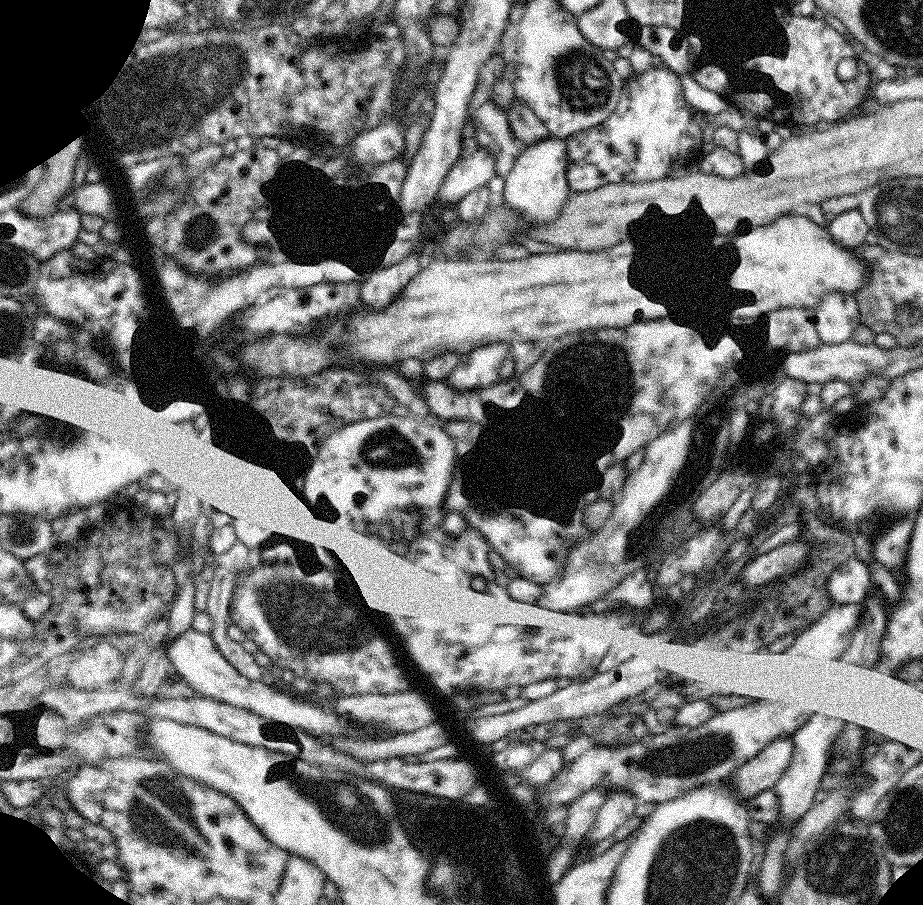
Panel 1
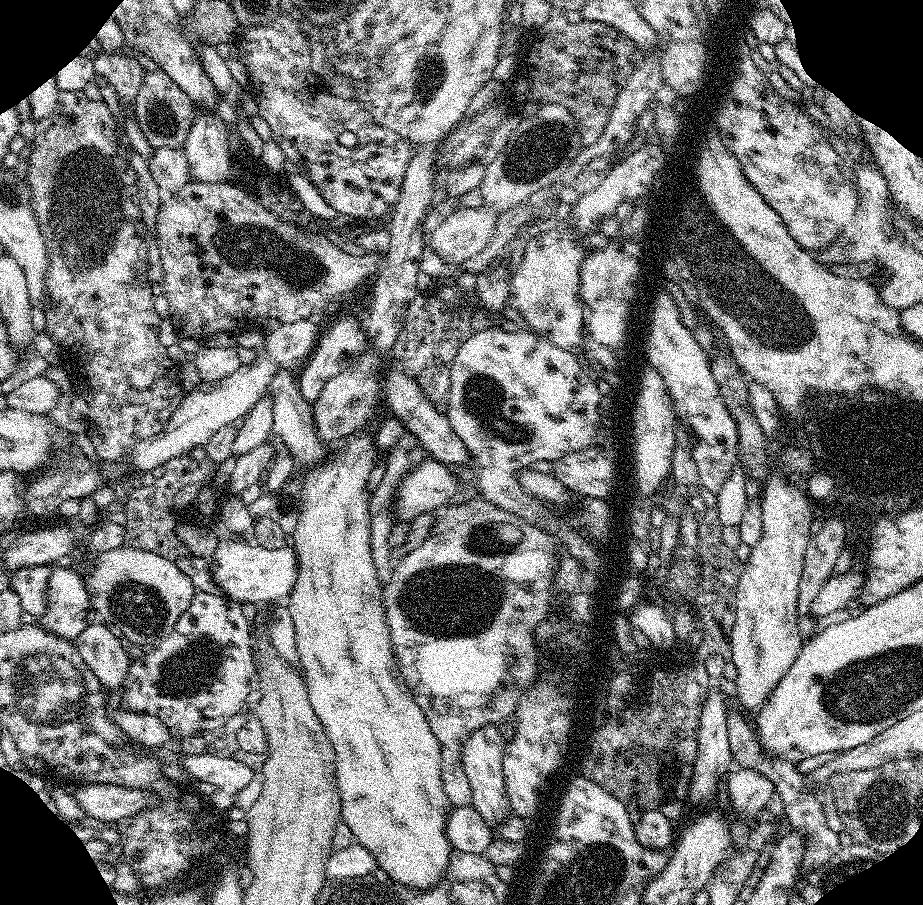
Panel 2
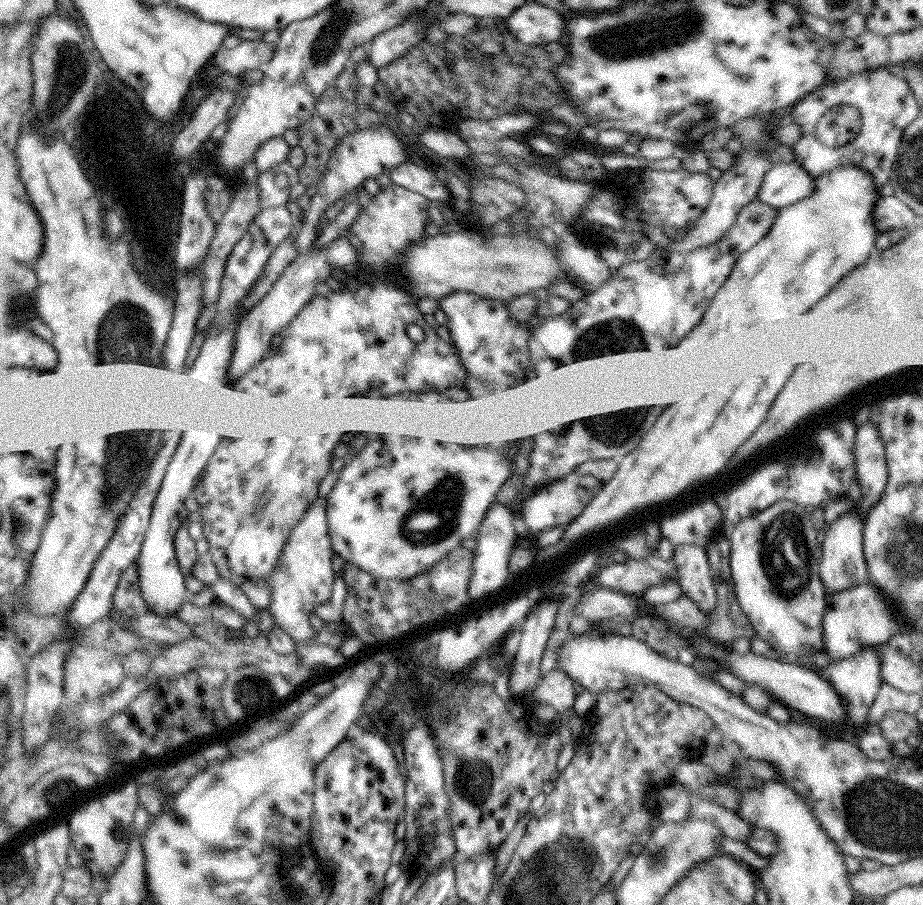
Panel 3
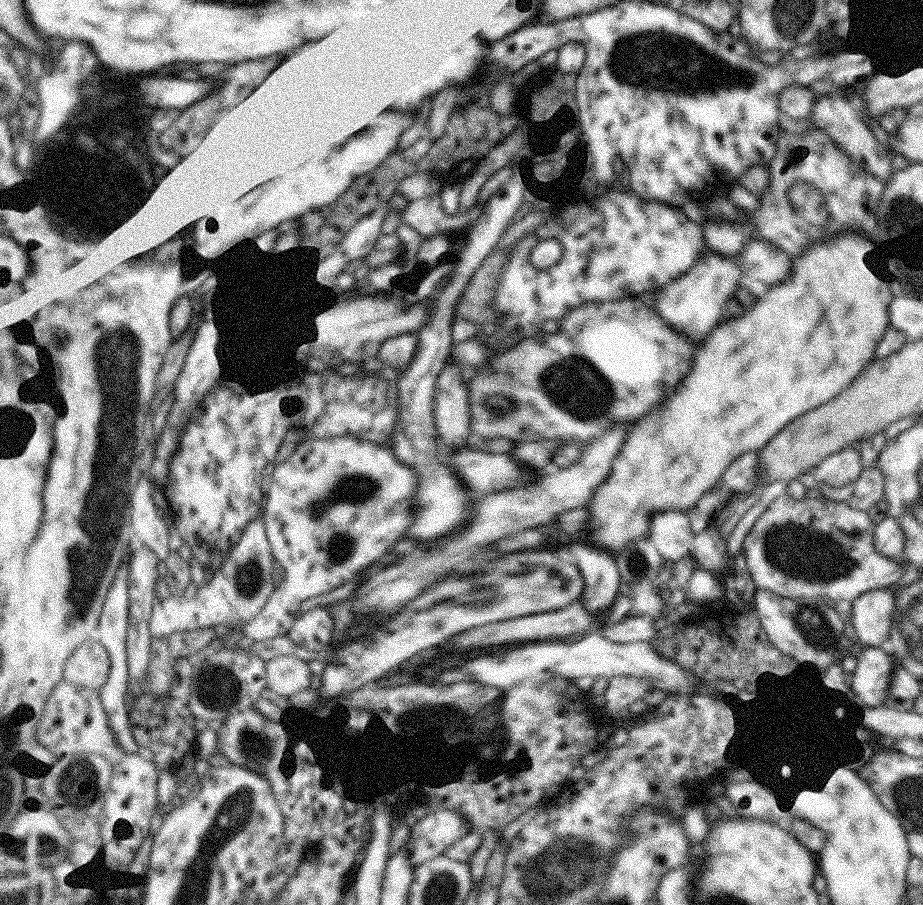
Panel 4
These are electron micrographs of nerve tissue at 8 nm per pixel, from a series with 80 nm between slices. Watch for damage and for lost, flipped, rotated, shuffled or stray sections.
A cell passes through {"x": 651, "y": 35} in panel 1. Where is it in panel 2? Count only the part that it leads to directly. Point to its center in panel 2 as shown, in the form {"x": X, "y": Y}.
{"x": 147, "y": 730}

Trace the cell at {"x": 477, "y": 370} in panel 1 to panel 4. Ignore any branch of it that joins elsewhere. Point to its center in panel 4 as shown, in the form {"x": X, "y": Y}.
{"x": 498, "y": 475}

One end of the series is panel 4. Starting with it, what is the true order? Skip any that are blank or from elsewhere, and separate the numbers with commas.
4, 2, 3, 1

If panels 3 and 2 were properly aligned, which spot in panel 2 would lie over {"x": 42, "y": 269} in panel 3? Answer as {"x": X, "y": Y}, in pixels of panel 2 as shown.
{"x": 890, "y": 317}

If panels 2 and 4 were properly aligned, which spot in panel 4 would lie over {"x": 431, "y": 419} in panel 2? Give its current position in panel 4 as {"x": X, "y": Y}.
{"x": 432, "y": 539}

